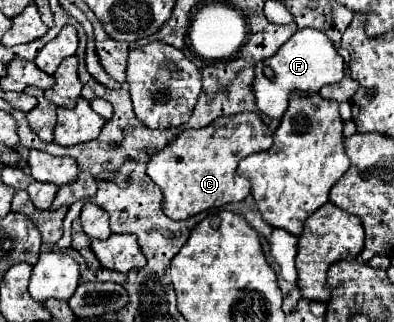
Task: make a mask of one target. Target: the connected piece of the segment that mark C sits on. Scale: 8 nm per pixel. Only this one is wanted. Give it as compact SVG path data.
M237 113L219 117L201 129L183 129L161 151L147 161L147 175L161 189L161 209L171 219L189 219L201 211L243 201L249 195L249 181L237 175L237 163L257 151L271 147L271 129L257 113Z

